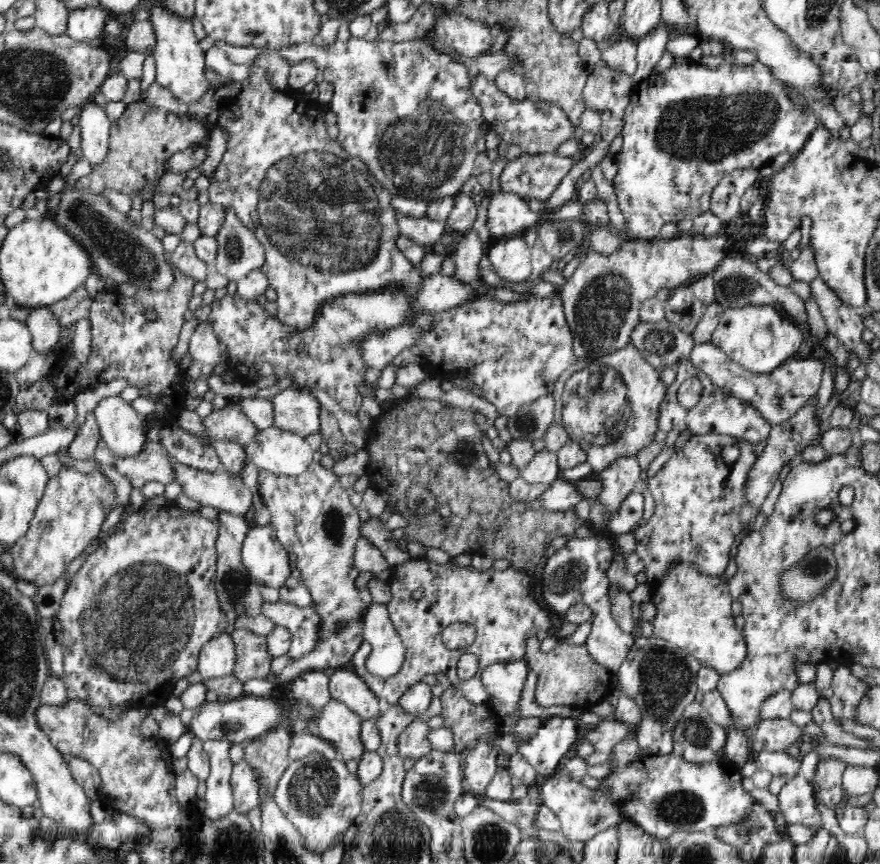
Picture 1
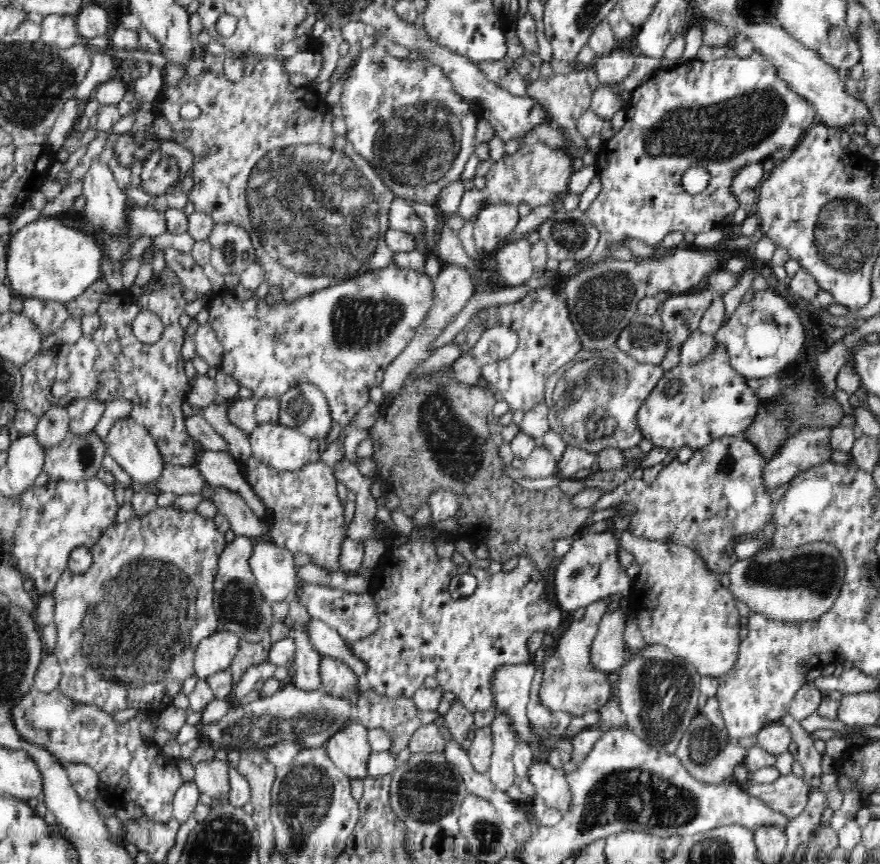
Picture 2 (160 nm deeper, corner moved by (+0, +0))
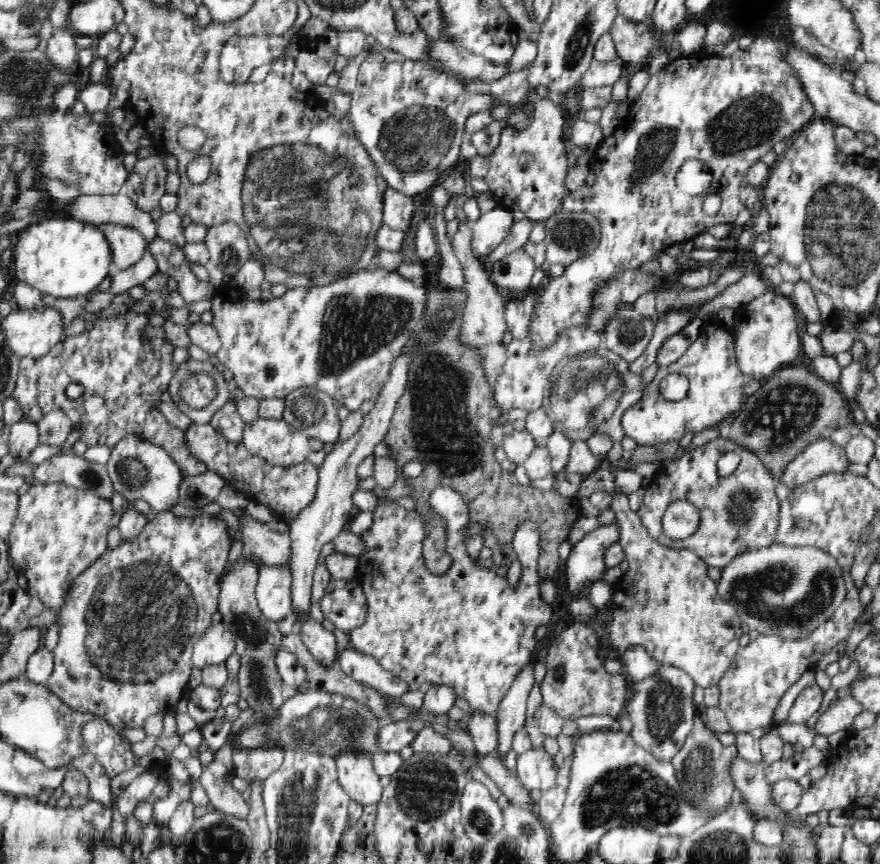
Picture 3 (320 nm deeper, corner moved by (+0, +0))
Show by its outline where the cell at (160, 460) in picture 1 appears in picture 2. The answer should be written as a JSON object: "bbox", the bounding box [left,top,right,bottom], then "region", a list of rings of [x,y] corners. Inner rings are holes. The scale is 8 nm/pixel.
{"bbox":[154,462,206,496],"region":[[[164,462],[162,474],[158,482],[154,484],[162,492],[173,492],[177,496],[182,494],[198,494],[202,492],[206,480],[196,467],[192,466],[174,466]]]}

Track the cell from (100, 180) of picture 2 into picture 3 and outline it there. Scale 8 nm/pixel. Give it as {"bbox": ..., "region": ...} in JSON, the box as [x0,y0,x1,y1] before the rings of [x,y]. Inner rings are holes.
{"bbox":[96,224,148,270],"region":[[[98,224],[96,227],[108,239],[113,269],[126,270],[144,256],[148,242],[140,231],[121,224]]]}

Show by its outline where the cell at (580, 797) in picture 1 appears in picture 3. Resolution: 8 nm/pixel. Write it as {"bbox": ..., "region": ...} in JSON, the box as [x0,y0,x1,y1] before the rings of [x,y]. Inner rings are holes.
{"bbox":[517,747,557,792],"region":[[[543,747],[530,748],[526,752],[517,754],[517,779],[526,789],[545,792],[555,785],[557,766],[553,756]]]}

